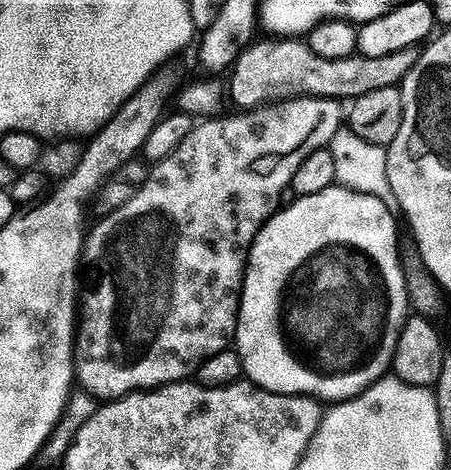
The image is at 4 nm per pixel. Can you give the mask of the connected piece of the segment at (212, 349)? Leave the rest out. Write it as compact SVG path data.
M291 98L281 103L267 104L252 112L237 112L233 118L208 117L200 124L192 125L189 136L177 144L169 156L150 167L151 175L136 189L126 204L121 204L111 214L102 215L99 223L90 227L85 238L85 289L77 311L75 332L75 377L78 385L100 400L120 398L135 390L150 390L167 382L190 379L195 369L209 356L228 349L235 336L239 315L239 287L243 285L243 268L247 261L247 249L257 232L280 209L279 197L290 187L297 164L309 156L309 152L324 149L345 122L345 106L338 98Z

